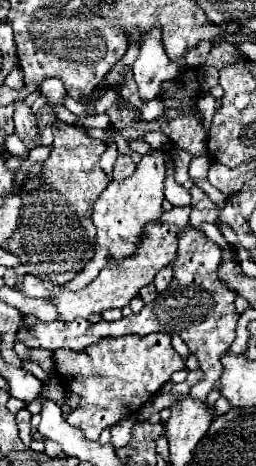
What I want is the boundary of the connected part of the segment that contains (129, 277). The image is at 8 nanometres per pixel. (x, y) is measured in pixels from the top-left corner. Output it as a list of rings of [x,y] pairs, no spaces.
[[[174,207],[172,211],[162,213],[160,221],[154,221],[152,225],[144,227],[144,241],[140,241],[140,245],[136,245],[136,253],[132,257],[126,257],[124,261],[108,261],[108,265],[100,271],[100,275],[86,285],[80,291],[68,291],[64,287],[58,287],[60,291],[56,295],[50,297],[52,305],[58,309],[58,315],[62,321],[74,321],[78,317],[88,319],[90,315],[102,313],[106,309],[112,307],[126,307],[130,303],[130,299],[148,283],[152,283],[154,275],[172,263],[176,249],[178,249],[178,241],[176,241],[176,233],[178,229],[184,229],[188,225],[190,219],[190,207]]]

